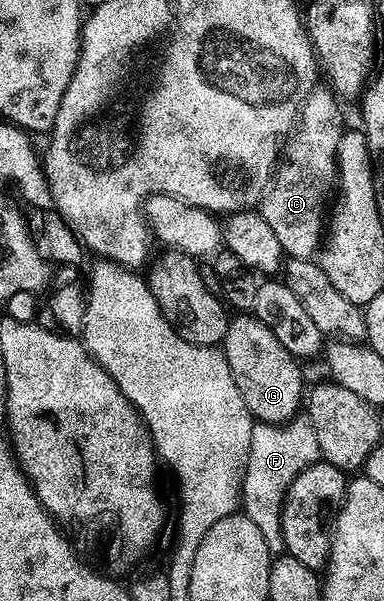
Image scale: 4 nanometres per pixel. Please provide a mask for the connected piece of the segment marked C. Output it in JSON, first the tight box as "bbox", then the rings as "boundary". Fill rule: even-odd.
{"bbox":[261,90,345,260],"boundary":[[[317,90],[312,93],[303,108],[297,135],[286,149],[285,163],[269,194],[263,197],[261,215],[265,222],[269,222],[273,234],[277,234],[277,242],[281,242],[284,253],[292,260],[312,259],[318,253],[325,236],[327,195],[330,192],[332,195],[337,184],[337,142],[345,131],[343,120],[339,117],[338,103],[340,104],[340,101],[330,90]]]}

